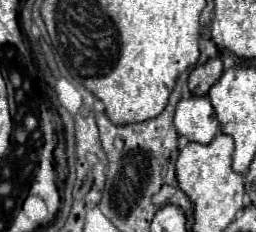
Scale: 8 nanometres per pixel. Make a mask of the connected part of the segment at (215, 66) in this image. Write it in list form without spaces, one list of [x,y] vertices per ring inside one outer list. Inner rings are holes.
[[[212,58],[202,66],[196,66],[188,78],[188,88],[194,96],[206,96],[210,86],[222,76],[224,68],[222,68],[222,60],[220,58]]]

